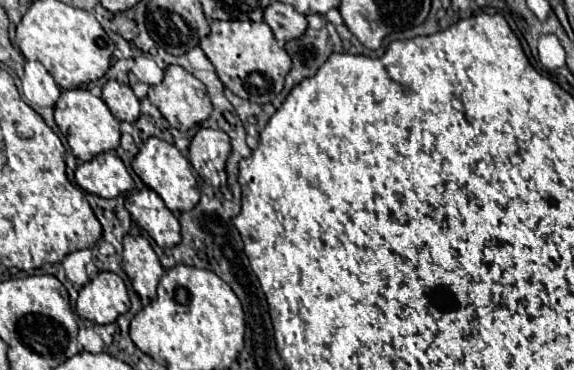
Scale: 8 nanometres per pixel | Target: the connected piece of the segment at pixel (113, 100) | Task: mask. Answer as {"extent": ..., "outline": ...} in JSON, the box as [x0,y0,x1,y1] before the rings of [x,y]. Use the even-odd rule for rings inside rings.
{"extent":[103,80,139,122],"outline":[[[109,80],[103,86],[103,100],[117,120],[135,122],[139,118],[139,100],[133,94],[131,86],[119,84],[117,80]]]}

